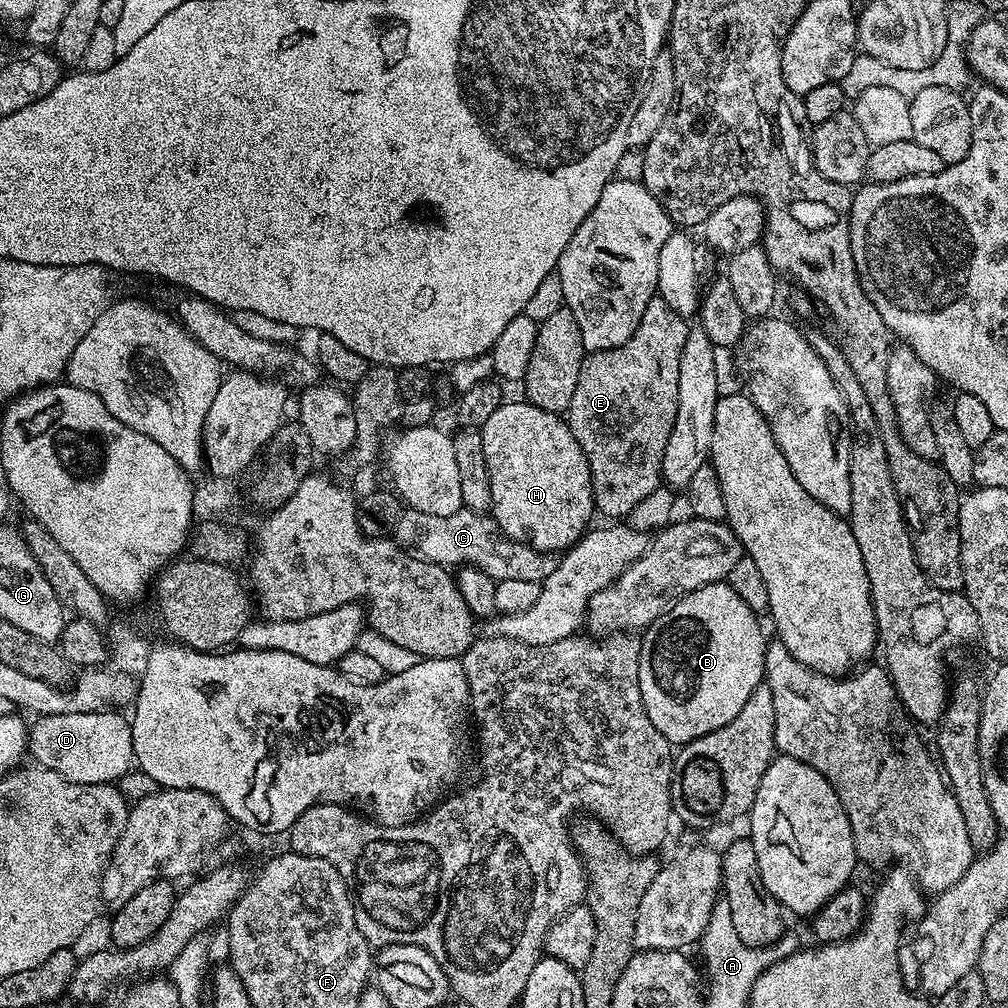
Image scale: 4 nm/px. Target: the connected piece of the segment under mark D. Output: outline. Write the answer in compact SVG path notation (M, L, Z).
M113 709L82 714L44 715L29 727L28 754L39 767L54 770L72 784L115 783L126 776L134 762L133 732L129 717Z

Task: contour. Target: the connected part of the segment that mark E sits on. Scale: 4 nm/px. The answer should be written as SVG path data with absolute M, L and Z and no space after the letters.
M654 298L646 306L634 334L630 334L622 346L585 355L578 370L574 398L570 398L566 409L566 419L568 429L586 454L592 503L599 515L601 512L612 516L608 518L628 518L631 511L662 484L662 454L674 426L674 414L678 412L678 362L682 358L682 346L686 346L689 327L685 317L674 314L664 300Z

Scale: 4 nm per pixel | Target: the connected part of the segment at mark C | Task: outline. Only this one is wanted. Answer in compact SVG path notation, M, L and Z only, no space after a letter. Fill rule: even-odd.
M408 508L401 511L400 516L396 520L394 529L394 539L401 549L414 550L415 555L422 560L429 560L435 564L445 566L471 566L478 571L484 571L492 580L512 580L525 582L543 582L547 576L554 574L554 566L557 557L550 552L539 552L517 540L512 540L504 533L501 528L492 519L491 515L481 515L479 512L471 512L470 509L459 508L454 514L449 516L439 516L438 514L422 514L418 510Z

